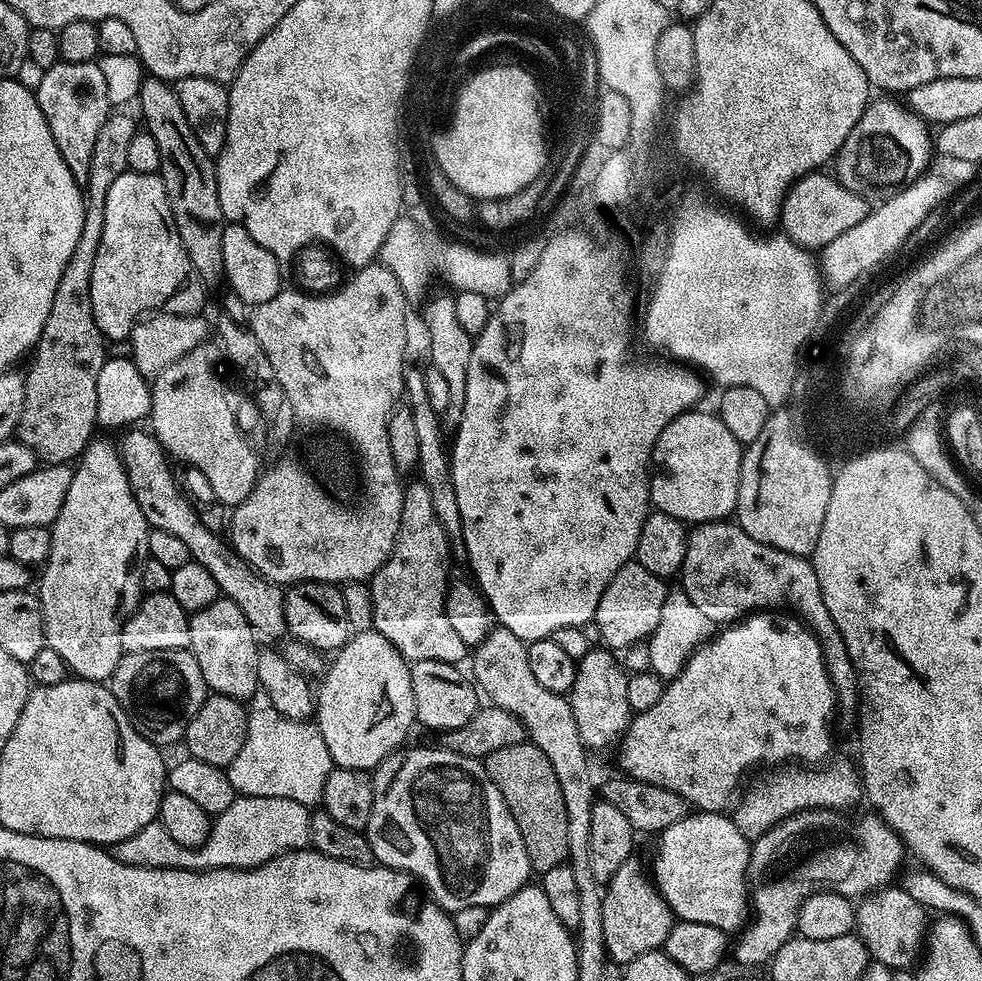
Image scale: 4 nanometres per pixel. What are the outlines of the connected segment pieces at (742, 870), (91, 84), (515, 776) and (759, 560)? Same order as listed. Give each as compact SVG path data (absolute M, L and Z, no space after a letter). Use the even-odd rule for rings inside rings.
M697 811L684 816L682 822L674 822L674 826L659 833L657 840L660 841L656 844L656 858L652 862L650 876L672 913L682 920L706 922L710 926L718 926L718 930L723 932L739 933L750 918L748 859L752 849L749 837L742 834L735 819L724 812Z
M61 62L44 69L42 82L36 89L36 101L50 122L50 134L58 146L58 154L66 158L70 174L82 186L90 178L90 158L94 154L94 142L98 142L98 130L110 114L110 105L106 98L106 81L102 79L99 63Z
M525 742L494 750L494 754L485 756L482 763L490 782L498 786L518 826L518 834L522 834L522 842L526 842L526 854L530 854L533 869L543 874L565 863L568 860L566 802L562 798L562 786L558 786L558 774L554 774L554 766L550 766L550 758L546 758L536 744Z
M713 522L710 524L697 524L688 533L688 545L686 546L686 558L682 562L678 573L679 587L690 598L690 602L694 602L694 606L698 606L698 610L702 610L702 614L706 614L706 618L712 620L713 625L727 626L737 620L744 619L745 616L754 612L763 612L765 610L775 609L777 606L787 606L795 615L799 616L805 624L811 628L814 635L820 640L820 645L824 651L824 661L826 662L826 670L828 677L832 683L832 689L836 691L836 707L838 709L838 720L844 724L855 725L858 720L858 677L856 668L852 665L850 654L846 650L846 642L842 642L842 634L838 634L838 626L834 626L834 618L830 618L830 610L826 610L826 602L822 598L822 590L818 586L818 574L814 570L811 559L795 556L786 550L778 550L774 546L766 546L766 542L758 542L758 538L750 538L750 534L746 534L746 530L740 528L739 523L736 522Z

